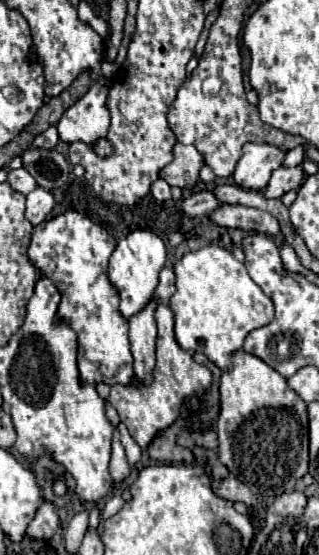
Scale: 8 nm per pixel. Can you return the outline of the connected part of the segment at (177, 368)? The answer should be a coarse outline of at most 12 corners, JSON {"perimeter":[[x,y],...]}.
{"perimeter":[[158,305],[152,383],[110,387],[132,439],[146,447],[176,421],[210,371],[174,341],[174,313]]}

